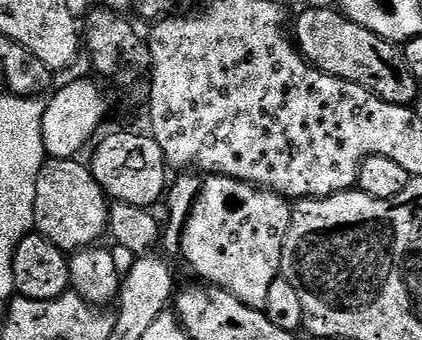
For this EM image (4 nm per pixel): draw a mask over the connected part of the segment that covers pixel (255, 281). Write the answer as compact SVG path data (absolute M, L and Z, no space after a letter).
M207 176L186 220L186 226L182 228L180 254L190 264L191 271L206 280L203 282L207 286L236 295L236 299L240 299L240 303L250 309L265 310L268 291L282 271L284 239L288 235L291 208L291 202L287 198L270 189L259 189L257 185L231 177Z

